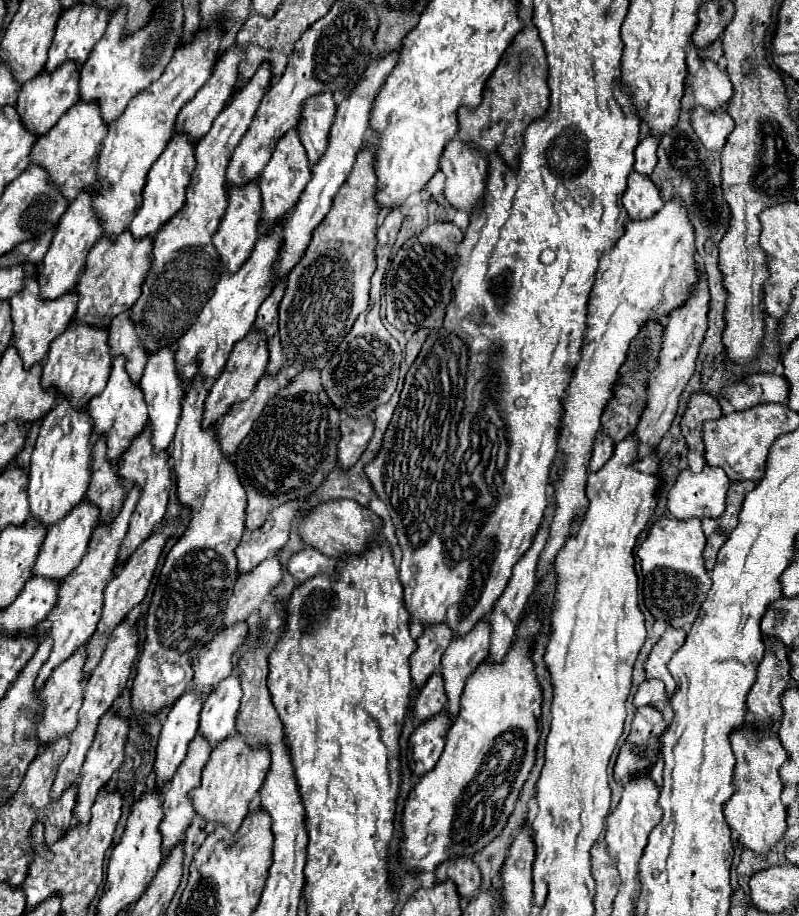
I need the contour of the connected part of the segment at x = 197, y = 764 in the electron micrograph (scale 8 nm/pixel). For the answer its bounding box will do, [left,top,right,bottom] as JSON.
[160,734,212,856]

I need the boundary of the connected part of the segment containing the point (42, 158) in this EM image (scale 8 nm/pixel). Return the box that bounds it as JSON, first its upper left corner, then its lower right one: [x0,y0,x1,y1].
[32,100,108,200]

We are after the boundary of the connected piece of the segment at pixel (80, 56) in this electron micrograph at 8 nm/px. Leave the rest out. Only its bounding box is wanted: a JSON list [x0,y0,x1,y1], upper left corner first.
[46,4,108,70]

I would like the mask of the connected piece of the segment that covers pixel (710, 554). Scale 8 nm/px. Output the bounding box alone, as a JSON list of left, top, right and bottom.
[704,528,728,570]

